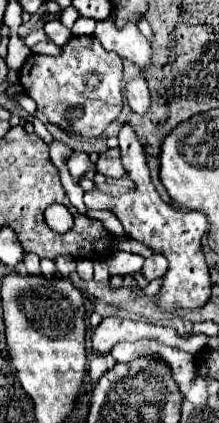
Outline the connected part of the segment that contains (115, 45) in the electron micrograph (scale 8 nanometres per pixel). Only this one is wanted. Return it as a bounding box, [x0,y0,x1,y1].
[94,21,154,77]

